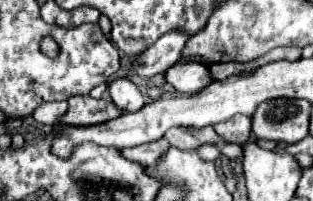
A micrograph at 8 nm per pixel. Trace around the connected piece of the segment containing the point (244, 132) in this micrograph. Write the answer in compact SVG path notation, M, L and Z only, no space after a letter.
M236 117L234 121L226 121L222 125L214 125L218 135L222 135L230 143L244 145L250 135L250 119L248 117Z

